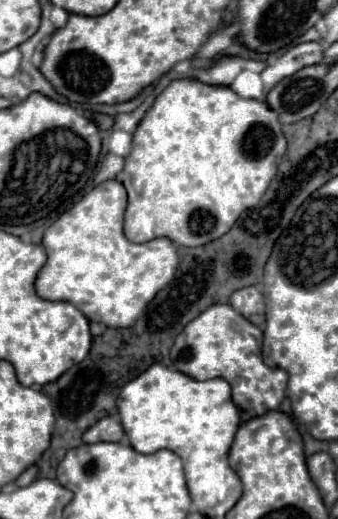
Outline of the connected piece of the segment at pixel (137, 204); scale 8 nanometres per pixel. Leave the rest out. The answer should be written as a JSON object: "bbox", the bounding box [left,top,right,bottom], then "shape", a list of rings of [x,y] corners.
{"bbox":[117,79,286,247],"shape":[[[190,79],[172,81],[156,97],[134,131],[132,153],[126,157],[124,171],[117,177],[128,197],[124,235],[132,243],[166,237],[184,247],[200,247],[222,237],[246,209],[252,209],[262,199],[278,171],[278,159],[284,151],[286,137],[282,135],[278,115],[266,103],[244,99],[230,87]]]}

